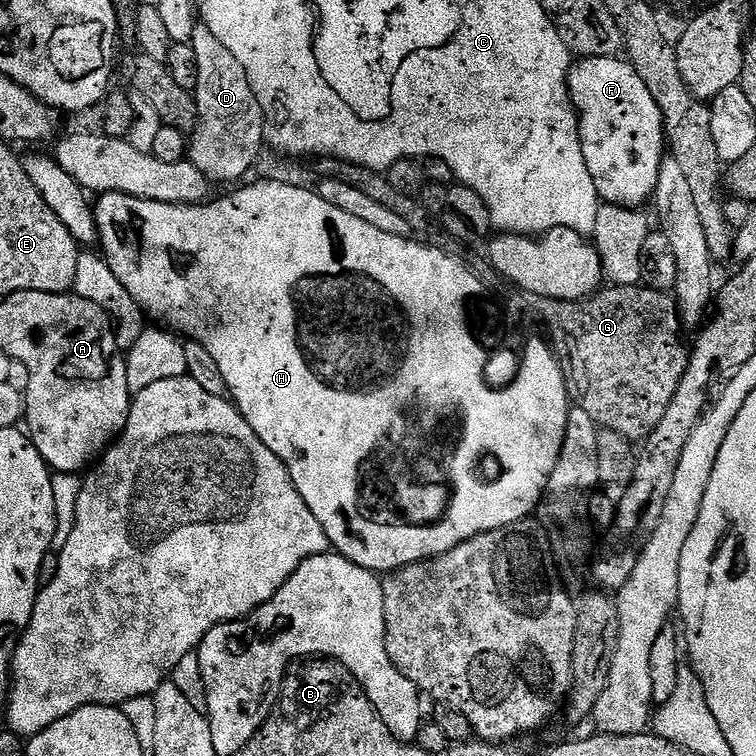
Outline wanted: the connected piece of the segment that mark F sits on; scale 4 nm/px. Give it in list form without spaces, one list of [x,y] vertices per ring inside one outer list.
[[[586,56],[577,59],[568,72],[568,92],[572,95],[572,105],[576,108],[576,115],[580,118],[580,141],[582,142],[582,154],[586,158],[586,166],[590,170],[590,178],[594,178],[594,186],[598,190],[601,201],[605,204],[617,204],[623,208],[635,209],[644,199],[651,197],[658,186],[658,170],[660,163],[666,158],[666,137],[664,135],[664,119],[658,110],[658,102],[650,98],[650,90],[646,90],[646,82],[638,78],[636,71],[632,69],[627,59],[614,56]]]

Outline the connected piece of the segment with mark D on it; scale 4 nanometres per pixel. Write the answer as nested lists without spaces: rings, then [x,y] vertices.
[[[197,26],[192,31],[191,44],[198,54],[198,86],[196,98],[196,127],[190,136],[190,159],[209,181],[243,181],[252,163],[265,147],[264,111],[246,78],[246,70],[238,58],[214,38],[210,28]]]

